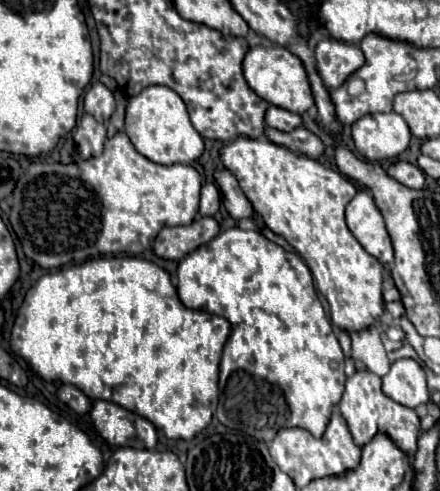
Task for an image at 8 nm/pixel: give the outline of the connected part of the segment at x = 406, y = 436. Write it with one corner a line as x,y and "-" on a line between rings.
355,370
345,384
343,398
339,402
339,410
343,418
347,420
349,432
353,434
353,440
357,446
367,444
377,432
389,434
395,444
407,452
413,454
417,450
417,436
419,436
419,416
415,414
413,408
407,408
389,396
381,392
381,378
369,370

